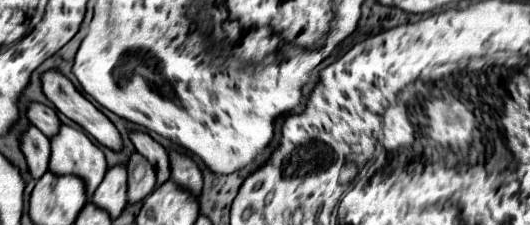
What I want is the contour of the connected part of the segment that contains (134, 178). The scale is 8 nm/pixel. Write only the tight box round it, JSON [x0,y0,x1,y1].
[127,153,155,205]

